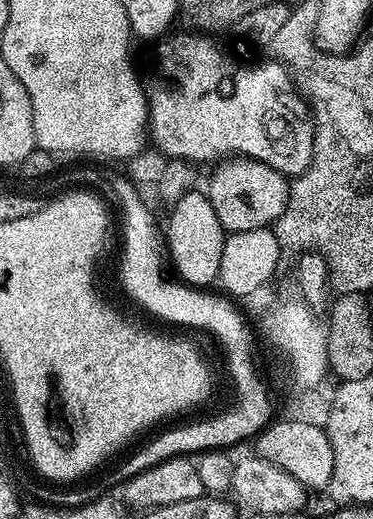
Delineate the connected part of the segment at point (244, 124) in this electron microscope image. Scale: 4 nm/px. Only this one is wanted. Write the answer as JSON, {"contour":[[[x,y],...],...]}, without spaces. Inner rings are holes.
{"contour":[[[197,31],[179,32],[161,42],[154,86],[148,89],[148,137],[153,148],[164,158],[176,161],[218,163],[233,156],[250,157],[290,179],[305,173],[314,154],[314,119],[308,115],[307,102],[300,96],[289,72],[277,60],[266,59],[263,65],[240,70],[230,85],[230,93],[218,93],[222,80],[230,73],[225,51],[214,42],[217,40],[213,36]]]}

